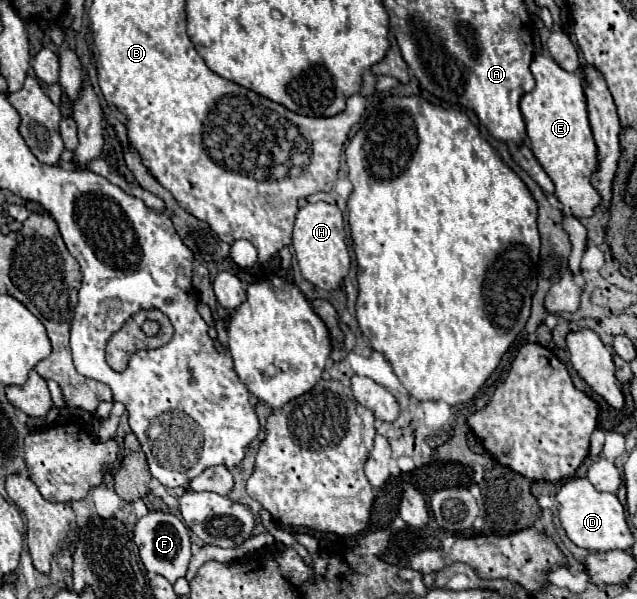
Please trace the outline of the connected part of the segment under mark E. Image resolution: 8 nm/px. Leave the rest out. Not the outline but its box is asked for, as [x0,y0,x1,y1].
[520,55,600,219]

